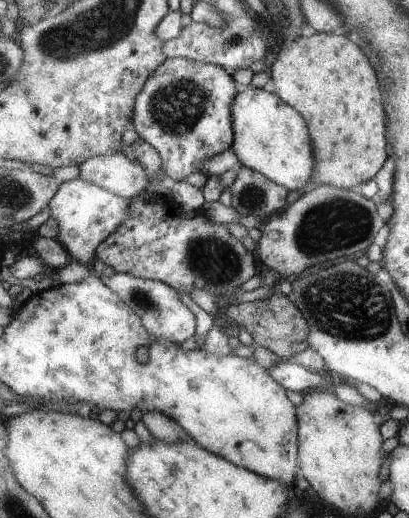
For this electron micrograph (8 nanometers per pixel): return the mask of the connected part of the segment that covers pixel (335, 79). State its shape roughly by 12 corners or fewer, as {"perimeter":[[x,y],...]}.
{"perimeter":[[344,34],[282,46],[274,92],[312,130],[324,185],[351,191],[388,160],[370,58]]}

